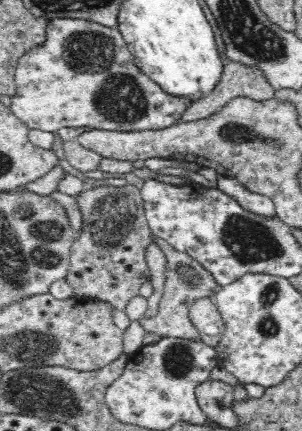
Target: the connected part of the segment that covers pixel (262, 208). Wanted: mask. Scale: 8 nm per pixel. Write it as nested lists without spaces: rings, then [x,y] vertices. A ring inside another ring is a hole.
[[[218,176],[215,186],[223,193],[231,196],[245,212],[261,218],[278,218],[274,202],[270,198],[245,190],[237,180]]]

